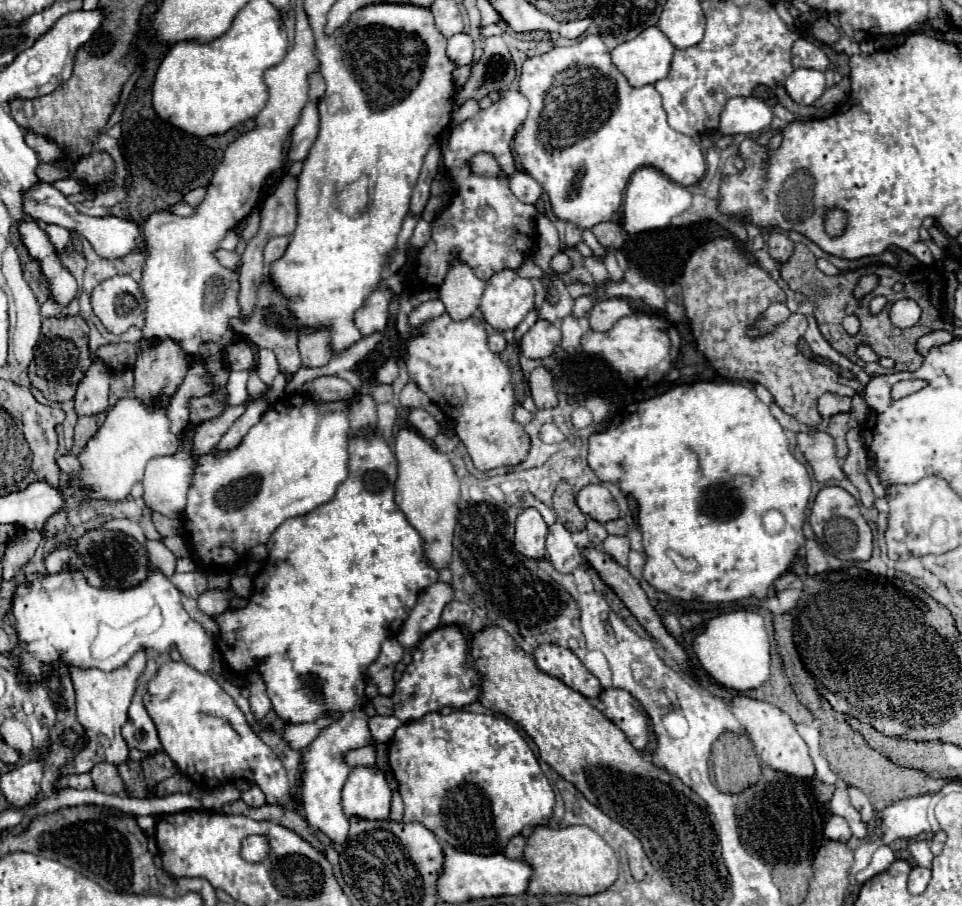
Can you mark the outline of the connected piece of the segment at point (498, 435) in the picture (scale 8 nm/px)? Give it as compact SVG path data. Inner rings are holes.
M446 312L440 318L426 322L422 336L406 342L406 368L410 380L428 394L438 406L452 406L456 418L456 434L464 442L474 466L490 470L498 466L512 466L526 458L530 440L512 418L514 390L510 384L508 364L488 348L488 334L482 320L452 320Z

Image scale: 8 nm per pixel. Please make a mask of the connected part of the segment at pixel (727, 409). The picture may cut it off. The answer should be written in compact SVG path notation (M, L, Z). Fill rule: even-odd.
M692 382L692 384L680 384L670 388L668 392L654 396L650 400L644 402L634 402L623 406L619 414L611 418L604 432L594 432L588 438L588 464L590 468L596 472L596 476L600 480L606 482L614 482L618 484L620 492L624 494L632 494L634 500L638 502L638 524L642 530L642 544L644 544L644 552L646 552L646 566L644 566L644 578L660 592L666 592L670 596L682 598L682 600L698 600L698 602L734 602L734 600L742 600L742 598L766 598L766 592L770 588L770 584L774 580L778 580L792 564L796 552L800 550L800 546L804 546L804 532L802 532L802 524L804 524L804 512L806 512L806 504L810 498L810 476L804 468L804 464L800 464L788 450L788 438L782 430L782 426L778 424L778 420L770 414L768 406L764 402L758 400L758 396L754 394L752 386L742 386L738 382ZM712 486L720 486L720 490L724 492L720 510L712 510L712 512L704 512L702 504L700 504L700 496L704 490L712 488ZM768 510L778 510L782 514L782 518L774 518L774 524L770 524L770 532L766 532L762 518ZM668 550L676 550L680 552L682 558L688 558L686 554L692 550L692 560L696 560L700 564L700 568L696 572L682 572L674 560L670 558Z

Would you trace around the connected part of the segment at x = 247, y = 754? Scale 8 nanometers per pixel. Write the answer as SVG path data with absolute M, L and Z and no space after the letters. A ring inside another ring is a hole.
M182 660L168 662L150 680L144 706L158 728L164 752L200 790L214 790L232 780L248 778L260 786L268 804L286 806L290 802L290 784L282 762L256 736L242 710L210 674L202 674Z

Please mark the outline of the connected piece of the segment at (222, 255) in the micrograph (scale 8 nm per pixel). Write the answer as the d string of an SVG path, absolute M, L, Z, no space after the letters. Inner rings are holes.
M218 248L218 250L214 252L214 256L216 256L216 260L218 260L224 268L234 268L234 266L238 264L238 260L240 260L238 254L228 252L228 250L222 250L222 248Z

